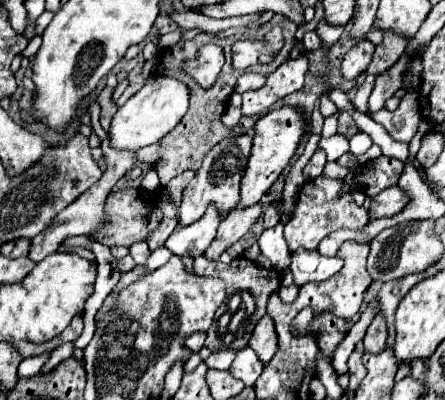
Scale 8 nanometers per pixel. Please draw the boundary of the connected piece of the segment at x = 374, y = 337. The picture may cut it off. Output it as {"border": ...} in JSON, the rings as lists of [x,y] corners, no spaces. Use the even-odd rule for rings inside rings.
{"border":[[[375,316],[375,320],[369,324],[367,328],[367,334],[363,338],[363,346],[365,346],[365,352],[373,354],[373,352],[381,352],[387,344],[387,328],[385,328],[385,322],[381,316]]]}

